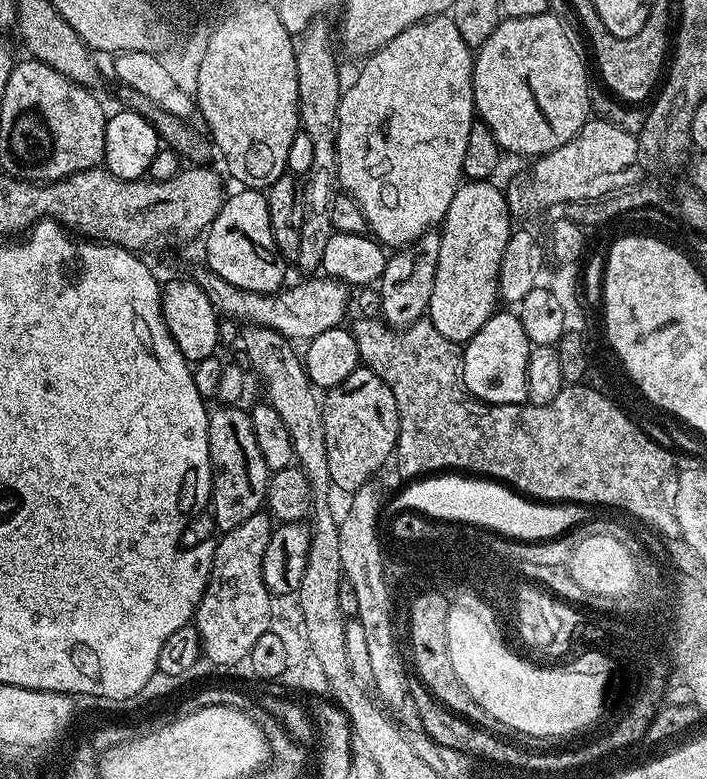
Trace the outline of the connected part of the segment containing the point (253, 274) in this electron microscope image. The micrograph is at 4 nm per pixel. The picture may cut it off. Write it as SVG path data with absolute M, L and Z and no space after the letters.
M244 188L227 197L224 205L218 210L212 225L206 230L208 241L204 244L206 263L214 274L226 278L236 288L251 292L278 292L285 287L285 261L274 242L270 226L268 197L263 191Z

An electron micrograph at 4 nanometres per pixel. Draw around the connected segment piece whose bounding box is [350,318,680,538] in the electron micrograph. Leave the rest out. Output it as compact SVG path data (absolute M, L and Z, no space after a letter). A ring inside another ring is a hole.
M356 318L353 324L350 324L352 336L358 342L360 347L360 362L365 368L369 368L394 394L394 402L398 406L400 415L400 437L396 440L396 451L394 453L394 465L404 478L423 478L433 474L444 474L449 470L455 470L460 474L467 474L473 478L487 478L493 482L499 482L528 498L535 498L540 502L575 502L585 506L592 504L609 504L612 508L625 508L632 516L637 516L640 520L645 520L652 528L657 528L664 535L664 538L679 537L680 527L674 518L669 501L664 500L664 475L671 470L672 464L668 461L669 449L662 444L656 444L653 437L645 432L640 424L632 428L628 420L617 412L607 401L607 395L596 389L590 389L584 383L578 383L571 386L565 386L554 398L554 402L545 404L487 404L484 400L477 400L476 397L469 394L464 387L464 362L462 352L451 340L446 339L432 325L432 321L427 318L415 320L412 324L401 327L397 330L389 326L383 319L363 319Z

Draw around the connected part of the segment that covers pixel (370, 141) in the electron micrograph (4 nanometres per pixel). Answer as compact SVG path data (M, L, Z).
M451 15L429 16L427 20L419 20L417 24L402 30L402 34L398 34L393 40L386 42L386 46L367 57L363 61L364 69L356 76L356 85L343 89L337 112L336 180L339 187L359 206L367 231L379 240L385 249L399 250L413 244L423 232L435 229L443 221L446 210L450 210L450 202L454 202L454 194L459 190L464 176L466 142L470 139L470 126L476 116L476 103L472 93L473 59L473 49L469 48L466 42L462 42L462 34L458 34L458 26L454 26Z

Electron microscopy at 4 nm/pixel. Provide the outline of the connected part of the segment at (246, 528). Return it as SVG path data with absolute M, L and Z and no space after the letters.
M267 511L254 513L242 526L223 533L216 544L208 585L196 608L194 627L200 636L202 652L216 664L247 661L254 642L270 631L273 595L263 581L262 562L270 542L274 521Z

